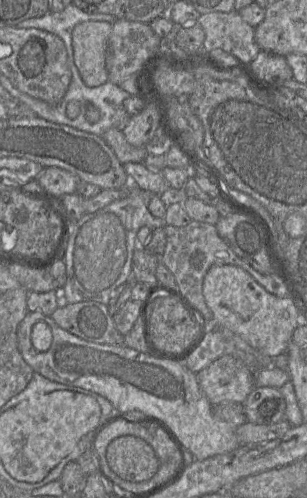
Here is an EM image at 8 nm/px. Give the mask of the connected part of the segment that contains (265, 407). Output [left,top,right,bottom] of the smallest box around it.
[242,386,286,424]

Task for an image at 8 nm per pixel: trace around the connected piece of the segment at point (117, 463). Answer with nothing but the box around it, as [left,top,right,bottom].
[106,435,159,482]

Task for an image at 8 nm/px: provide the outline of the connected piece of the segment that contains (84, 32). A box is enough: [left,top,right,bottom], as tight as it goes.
[73,21,112,87]

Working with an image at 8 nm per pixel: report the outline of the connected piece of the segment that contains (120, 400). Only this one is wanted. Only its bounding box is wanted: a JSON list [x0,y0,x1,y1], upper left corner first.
[17,311,240,460]

